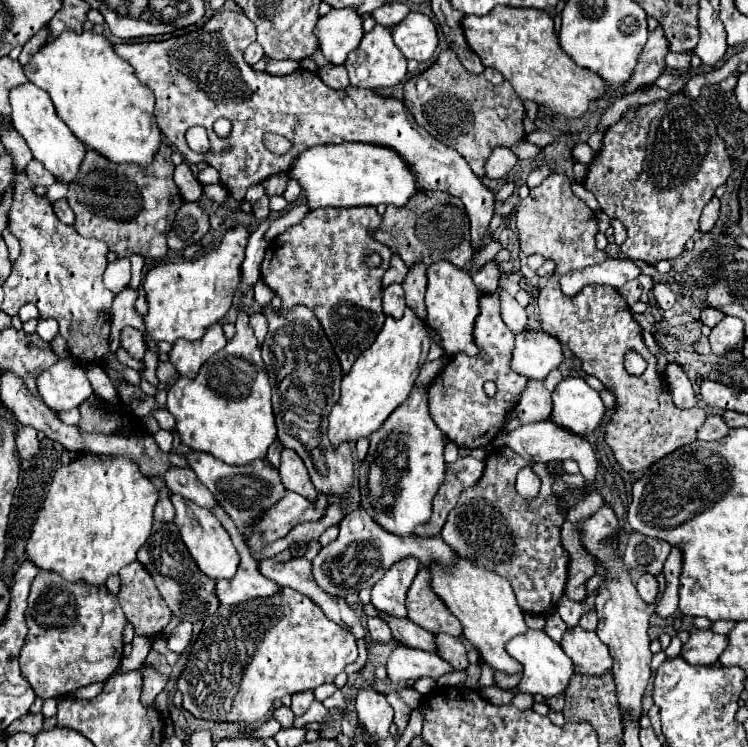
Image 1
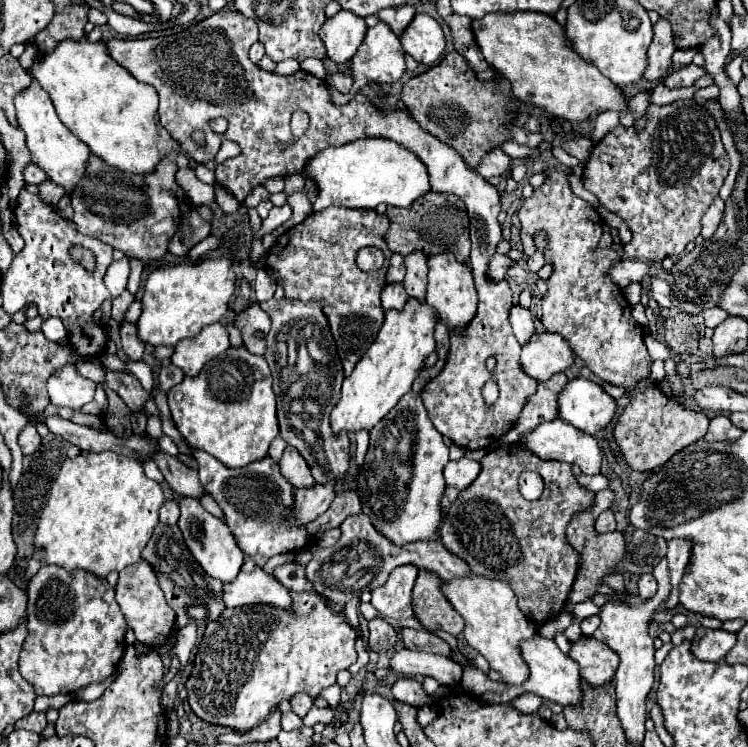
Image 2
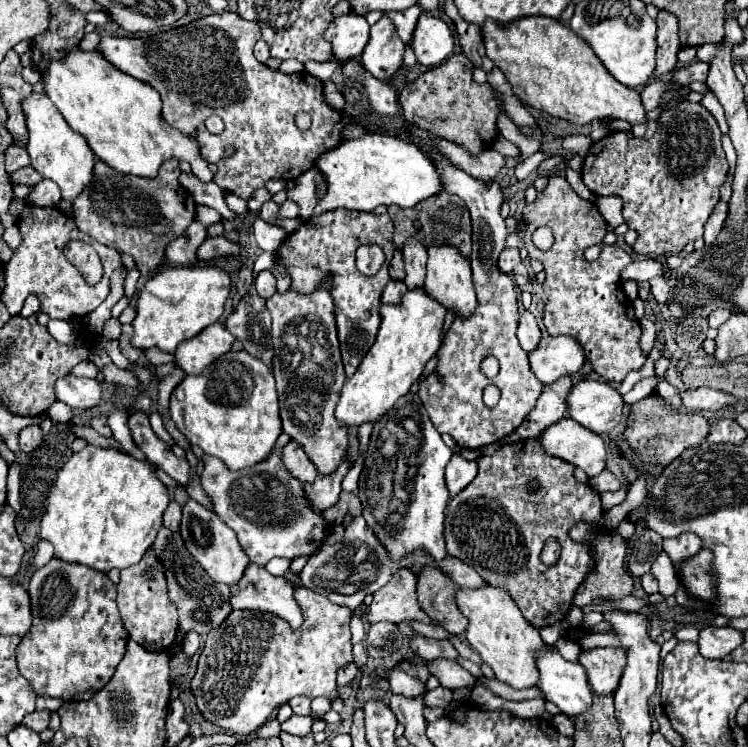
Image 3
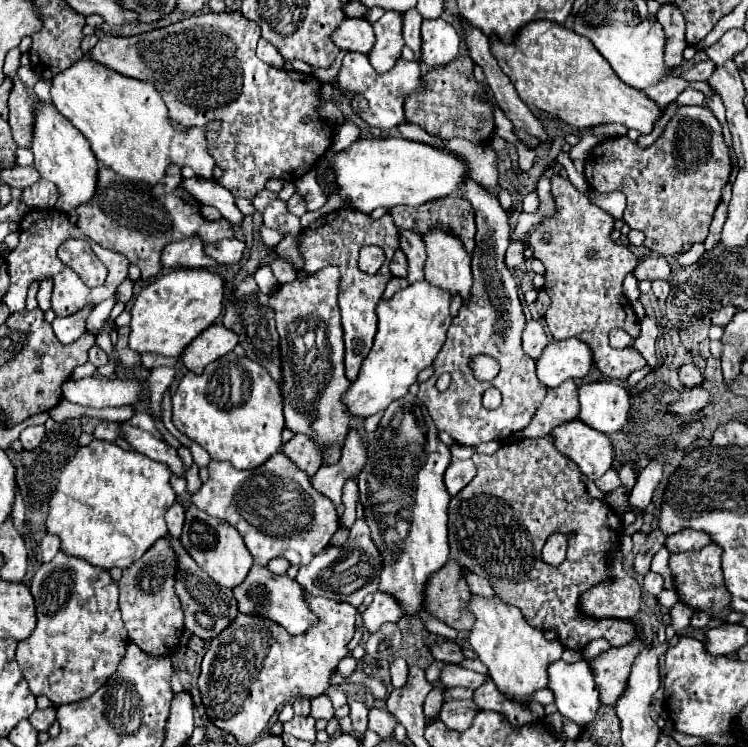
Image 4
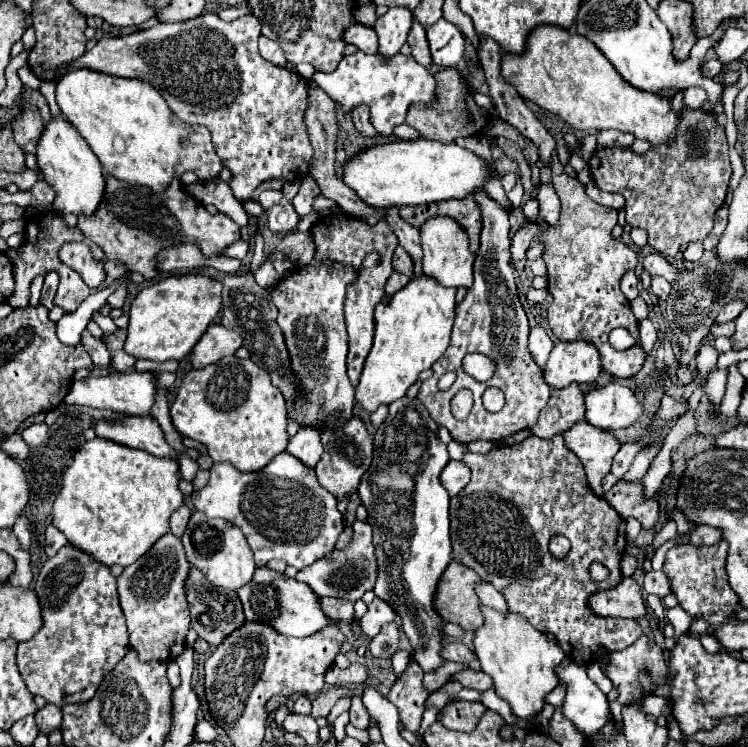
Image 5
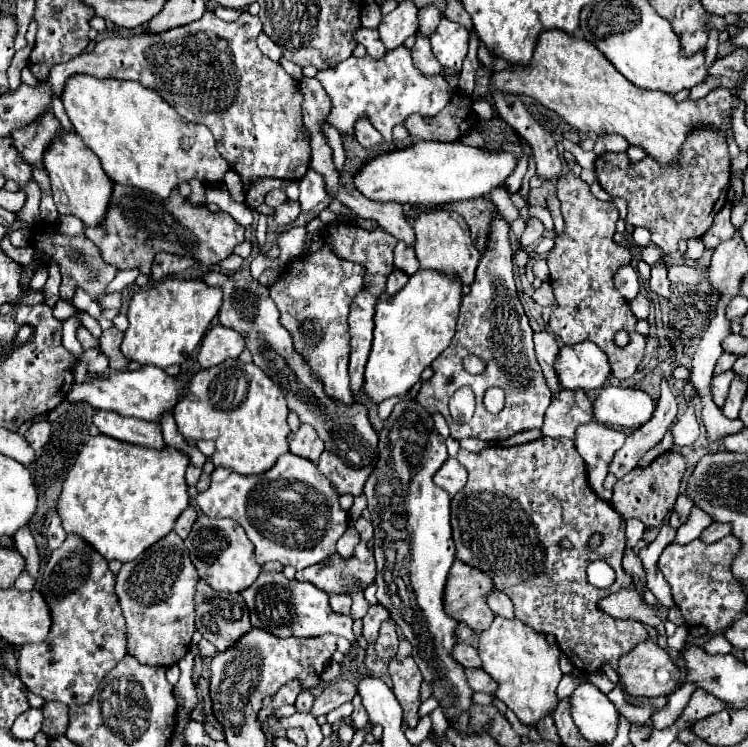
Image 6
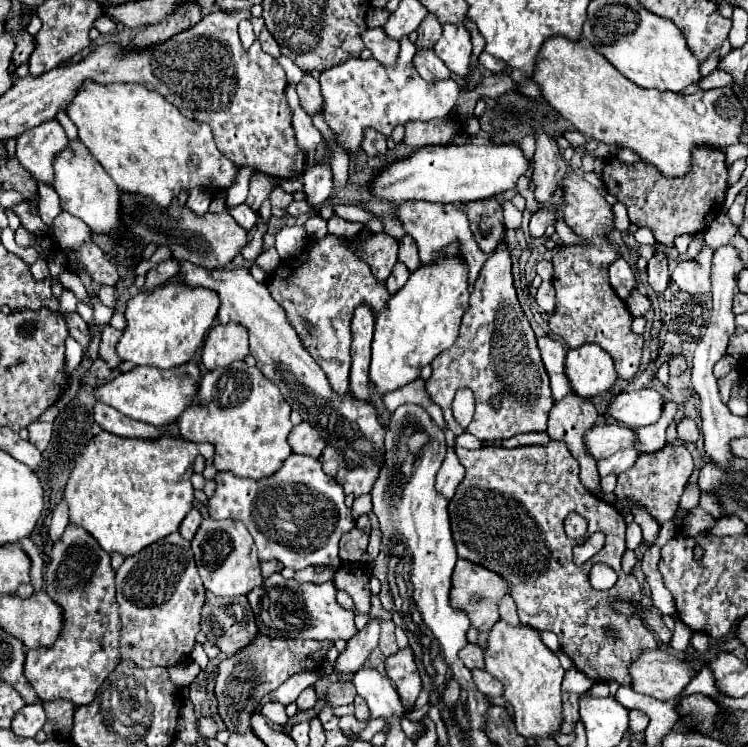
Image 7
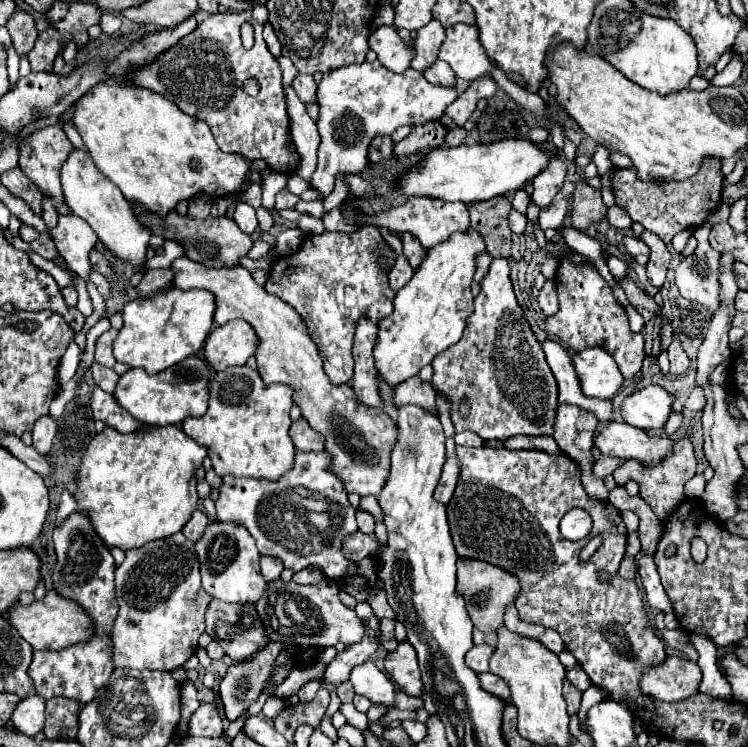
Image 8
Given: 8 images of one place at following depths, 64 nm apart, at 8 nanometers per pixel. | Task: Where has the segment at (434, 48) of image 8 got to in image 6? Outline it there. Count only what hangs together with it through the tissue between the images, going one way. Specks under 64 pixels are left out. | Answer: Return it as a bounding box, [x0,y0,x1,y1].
[418,8,442,38]

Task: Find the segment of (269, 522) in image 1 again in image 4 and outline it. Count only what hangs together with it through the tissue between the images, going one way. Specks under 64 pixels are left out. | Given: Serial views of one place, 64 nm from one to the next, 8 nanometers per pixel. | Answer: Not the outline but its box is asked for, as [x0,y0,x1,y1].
[312,428,368,506]

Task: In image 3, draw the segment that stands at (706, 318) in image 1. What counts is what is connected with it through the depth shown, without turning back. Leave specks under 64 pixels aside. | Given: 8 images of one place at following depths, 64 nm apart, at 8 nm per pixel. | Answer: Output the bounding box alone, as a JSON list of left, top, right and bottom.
[708,308,732,328]

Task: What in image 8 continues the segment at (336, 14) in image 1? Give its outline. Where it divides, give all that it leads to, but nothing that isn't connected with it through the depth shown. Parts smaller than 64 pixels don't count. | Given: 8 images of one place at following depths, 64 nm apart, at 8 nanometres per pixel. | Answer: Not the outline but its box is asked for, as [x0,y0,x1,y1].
[370,26,416,72]

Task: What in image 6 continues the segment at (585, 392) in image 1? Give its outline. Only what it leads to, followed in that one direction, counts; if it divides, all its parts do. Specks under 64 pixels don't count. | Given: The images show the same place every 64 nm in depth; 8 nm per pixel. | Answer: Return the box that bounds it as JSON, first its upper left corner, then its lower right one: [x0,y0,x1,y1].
[594,386,656,428]

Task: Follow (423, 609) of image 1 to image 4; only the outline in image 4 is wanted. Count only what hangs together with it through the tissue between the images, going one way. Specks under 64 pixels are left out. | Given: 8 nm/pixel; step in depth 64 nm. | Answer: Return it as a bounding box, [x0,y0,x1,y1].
[426,558,474,632]

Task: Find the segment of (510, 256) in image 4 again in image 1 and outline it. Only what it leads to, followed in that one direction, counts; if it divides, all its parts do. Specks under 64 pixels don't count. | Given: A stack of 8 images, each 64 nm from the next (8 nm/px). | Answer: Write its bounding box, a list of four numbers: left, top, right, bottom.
[474,260,500,292]

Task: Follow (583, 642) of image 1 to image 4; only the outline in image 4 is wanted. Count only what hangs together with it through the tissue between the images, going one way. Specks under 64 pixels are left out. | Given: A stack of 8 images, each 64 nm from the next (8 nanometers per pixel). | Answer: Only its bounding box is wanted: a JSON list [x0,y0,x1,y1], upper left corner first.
[590,640,642,706]

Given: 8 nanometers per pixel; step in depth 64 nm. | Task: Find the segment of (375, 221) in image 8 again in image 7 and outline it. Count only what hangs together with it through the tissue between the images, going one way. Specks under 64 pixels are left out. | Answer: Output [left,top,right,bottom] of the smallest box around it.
[334,200,488,282]

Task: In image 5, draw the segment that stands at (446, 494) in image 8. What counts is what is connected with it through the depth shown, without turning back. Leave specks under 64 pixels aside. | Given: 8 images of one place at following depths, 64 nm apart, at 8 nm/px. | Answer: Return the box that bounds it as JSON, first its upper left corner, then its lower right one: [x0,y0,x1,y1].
[440,460,470,496]

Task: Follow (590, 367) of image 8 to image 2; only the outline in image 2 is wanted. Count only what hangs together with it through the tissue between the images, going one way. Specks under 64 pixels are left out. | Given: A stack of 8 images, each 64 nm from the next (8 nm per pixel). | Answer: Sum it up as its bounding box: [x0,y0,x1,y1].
[522,334,574,382]

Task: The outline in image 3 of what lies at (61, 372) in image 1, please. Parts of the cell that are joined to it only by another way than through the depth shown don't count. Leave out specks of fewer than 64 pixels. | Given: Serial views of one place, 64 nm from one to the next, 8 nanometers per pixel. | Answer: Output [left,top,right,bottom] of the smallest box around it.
[56,376,104,408]

